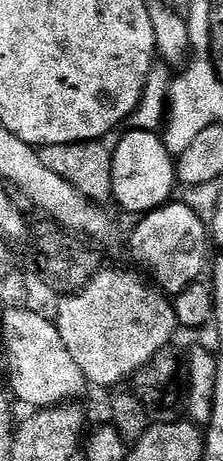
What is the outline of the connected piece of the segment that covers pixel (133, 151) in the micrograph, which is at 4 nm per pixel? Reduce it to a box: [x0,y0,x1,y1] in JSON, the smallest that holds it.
[110,132,178,216]

